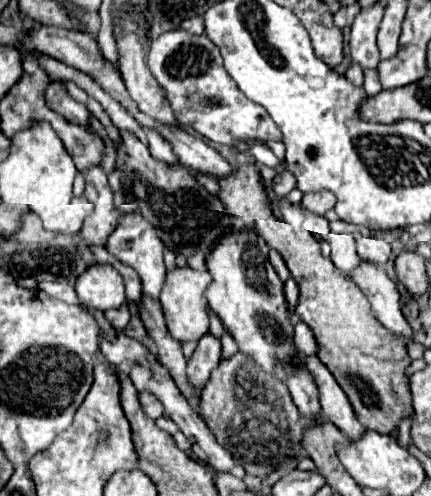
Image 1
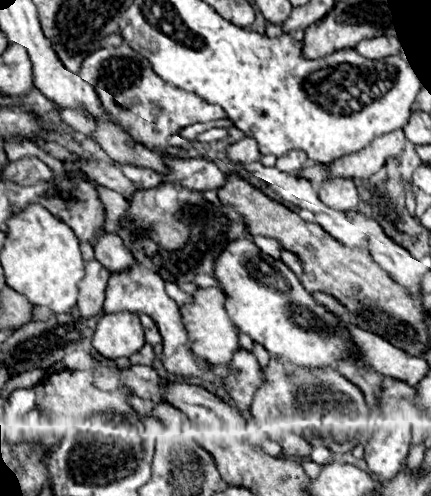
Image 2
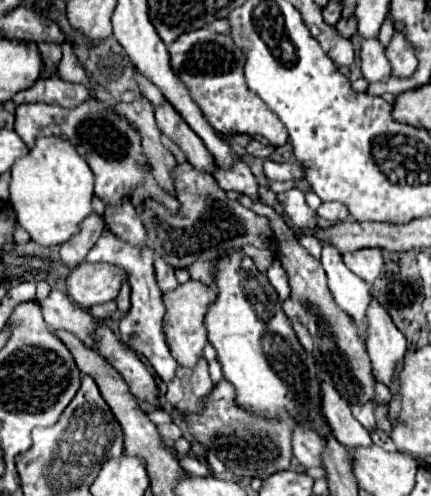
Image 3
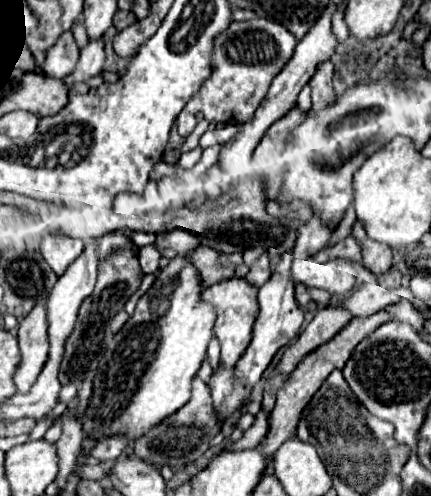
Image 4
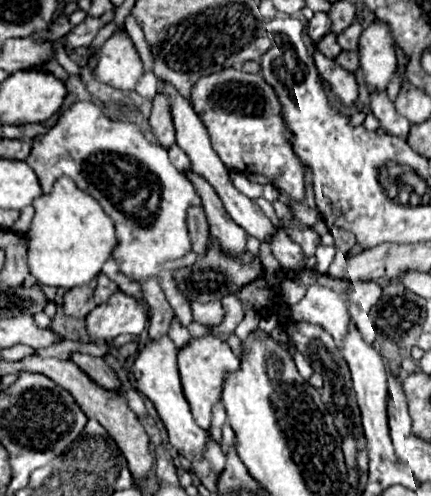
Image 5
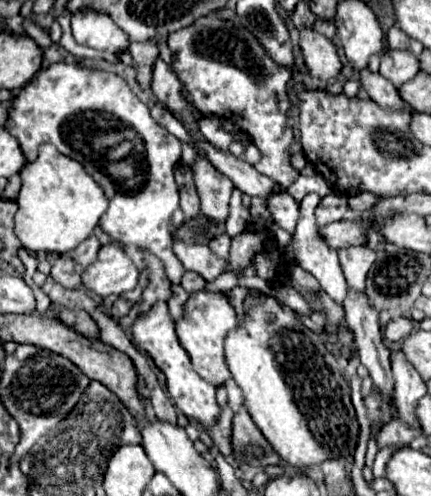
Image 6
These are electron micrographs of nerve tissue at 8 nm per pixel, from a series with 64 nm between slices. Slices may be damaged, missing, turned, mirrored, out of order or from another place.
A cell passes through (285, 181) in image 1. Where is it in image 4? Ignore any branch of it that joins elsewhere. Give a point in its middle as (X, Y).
(187, 159)

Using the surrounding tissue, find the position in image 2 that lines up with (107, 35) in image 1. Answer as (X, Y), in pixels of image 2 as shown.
(47, 95)

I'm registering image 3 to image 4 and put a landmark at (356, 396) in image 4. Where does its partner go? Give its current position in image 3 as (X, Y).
(68, 406)

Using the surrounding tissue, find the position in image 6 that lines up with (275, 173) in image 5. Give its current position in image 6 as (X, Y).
(254, 119)

